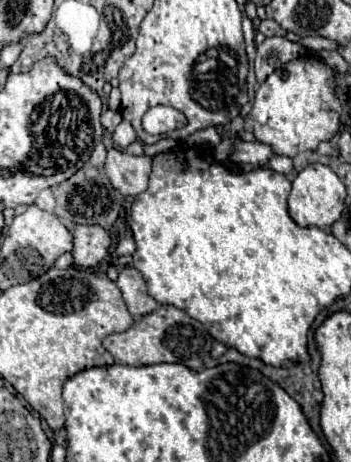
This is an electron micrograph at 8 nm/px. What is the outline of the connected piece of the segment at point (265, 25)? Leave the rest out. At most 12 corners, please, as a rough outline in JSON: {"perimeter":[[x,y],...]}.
{"perimeter":[[263,19],[259,29],[265,37],[285,35],[271,19]]}

